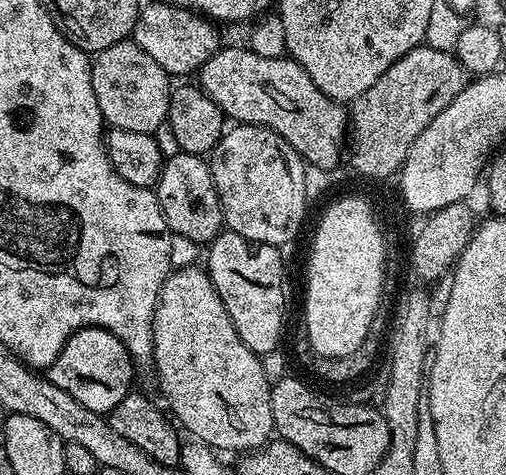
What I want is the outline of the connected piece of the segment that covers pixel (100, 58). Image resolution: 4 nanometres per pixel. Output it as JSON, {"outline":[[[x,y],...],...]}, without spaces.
{"outline":[[[132,39],[107,46],[107,50],[92,57],[91,63],[91,86],[95,90],[95,102],[99,102],[101,119],[109,128],[151,134],[160,123],[168,121],[171,76]]]}

